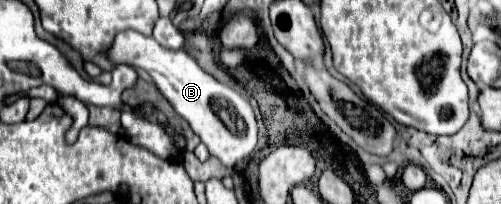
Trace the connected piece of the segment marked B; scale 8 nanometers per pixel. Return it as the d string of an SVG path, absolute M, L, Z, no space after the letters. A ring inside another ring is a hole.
M125 30L115 36L115 42L111 46L109 58L119 64L133 64L143 68L155 82L155 86L161 90L161 94L171 102L173 110L185 118L191 126L191 130L201 138L201 142L209 148L211 156L219 158L225 166L235 166L239 160L249 156L257 146L257 124L253 116L251 104L241 98L233 88L217 82L213 76L209 76L205 70L199 68L199 64L185 52L175 52L159 46L153 38L143 36L135 30ZM225 102L231 110L235 110L237 118L243 122L243 128L231 130L227 124L219 118L217 108Z

